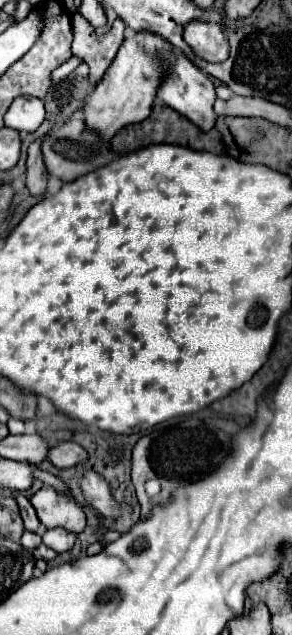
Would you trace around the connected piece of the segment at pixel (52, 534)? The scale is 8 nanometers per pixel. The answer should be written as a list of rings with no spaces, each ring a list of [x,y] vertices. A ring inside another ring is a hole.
[[[55,528],[55,530],[45,530],[43,532],[43,544],[47,544],[49,548],[53,548],[55,552],[67,552],[73,548],[77,534],[63,530],[63,528]]]

